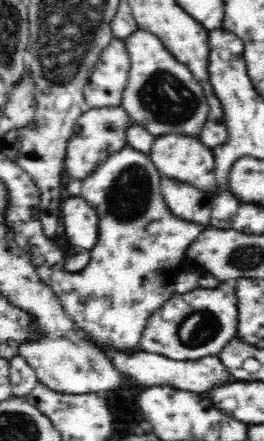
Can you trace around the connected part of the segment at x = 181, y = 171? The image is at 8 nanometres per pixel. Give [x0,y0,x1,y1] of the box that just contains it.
[149,134,217,191]

